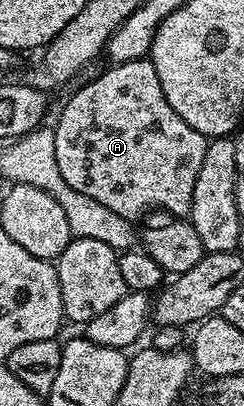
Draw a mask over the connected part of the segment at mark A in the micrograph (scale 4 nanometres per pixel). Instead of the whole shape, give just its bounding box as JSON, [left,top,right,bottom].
[54,60,209,219]

